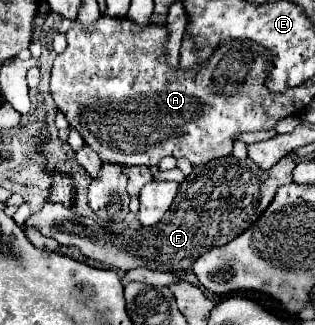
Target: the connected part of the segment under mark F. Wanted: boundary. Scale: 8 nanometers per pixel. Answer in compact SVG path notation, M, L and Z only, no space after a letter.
M227 156L227 158L217 158L211 160L207 164L195 166L193 172L179 184L179 192L175 202L171 204L171 208L167 210L167 214L155 224L155 226L141 226L141 228L121 228L121 230L107 230L105 226L97 224L91 218L83 218L77 216L75 212L71 212L69 208L63 208L61 204L45 204L41 212L29 216L29 220L25 222L25 226L35 226L41 230L41 234L55 238L59 244L65 246L75 246L81 254L85 254L87 258L107 264L111 268L119 268L119 270L133 270L133 268L149 268L149 270L159 270L159 272L185 272L193 266L193 262L205 254L207 250L215 248L215 246L225 246L227 242L231 242L233 238L237 238L239 234L243 234L257 218L259 214L273 202L275 192L279 186L283 184L291 184L293 182L293 168L295 168L295 160L291 156L283 156L273 168L269 170L259 170L255 166L255 162L247 160L237 160L235 156Z

